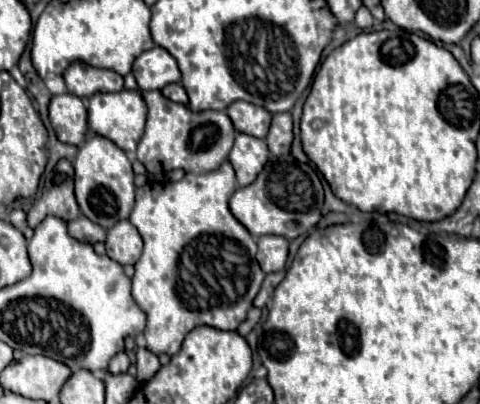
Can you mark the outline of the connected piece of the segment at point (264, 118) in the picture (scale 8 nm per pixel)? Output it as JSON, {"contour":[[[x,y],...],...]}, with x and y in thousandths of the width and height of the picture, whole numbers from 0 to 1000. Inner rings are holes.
{"contour":[[[485,252],[473,267],[473,282],[485,297],[485,312],[494,327],[510,327],[531,342],[556,337],[556,322],[569,292],[556,272],[548,272],[544,262],[519,257],[519,252]]]}

